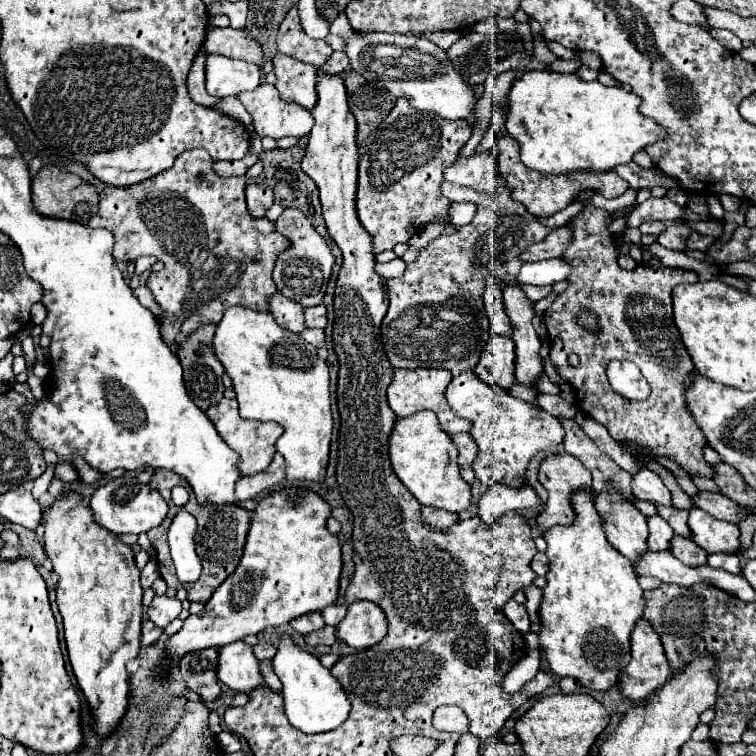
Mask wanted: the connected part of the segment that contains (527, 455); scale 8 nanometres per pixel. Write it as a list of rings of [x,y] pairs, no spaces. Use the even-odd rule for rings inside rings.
[[[470,369],[468,373],[462,373],[460,377],[454,377],[450,381],[450,385],[446,387],[446,399],[458,417],[466,417],[474,425],[470,435],[478,445],[478,455],[472,469],[476,473],[476,479],[484,485],[524,485],[524,471],[532,455],[562,443],[564,429],[556,417],[548,415],[546,411],[540,413],[530,403],[514,399],[500,387],[490,387],[488,383],[480,381],[480,377],[476,377],[476,373]]]

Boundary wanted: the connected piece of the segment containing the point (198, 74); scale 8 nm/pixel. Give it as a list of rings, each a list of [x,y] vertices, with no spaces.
[[[200,51],[194,59],[194,65],[188,73],[188,93],[192,97],[192,101],[196,101],[198,105],[214,105],[218,99],[210,97],[204,89],[204,61],[206,61],[206,51]]]

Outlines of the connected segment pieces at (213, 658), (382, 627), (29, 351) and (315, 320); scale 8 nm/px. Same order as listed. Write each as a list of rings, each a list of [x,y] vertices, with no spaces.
[[[216,649],[194,651],[184,655],[180,661],[180,677],[184,679],[186,687],[196,691],[206,703],[214,701],[222,693],[216,677],[216,661],[218,661]]]
[[[356,601],[348,607],[346,617],[336,625],[340,641],[356,649],[368,649],[382,641],[388,633],[388,619],[384,611],[372,601]]]
[[[27,337],[22,343],[22,349],[24,352],[24,358],[26,360],[26,364],[28,366],[32,366],[36,362],[36,355],[35,355],[35,347],[33,338]]]
[[[316,305],[316,307],[308,307],[304,309],[306,315],[306,327],[326,327],[326,307],[324,305]]]

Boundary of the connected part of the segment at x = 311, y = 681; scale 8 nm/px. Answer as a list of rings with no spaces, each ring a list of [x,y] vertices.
[[[282,633],[278,639],[280,643],[272,665],[284,685],[284,705],[288,721],[304,733],[324,733],[342,725],[348,719],[350,703],[346,699],[344,689],[330,675],[330,669],[326,669],[316,655],[298,647],[290,633]]]

